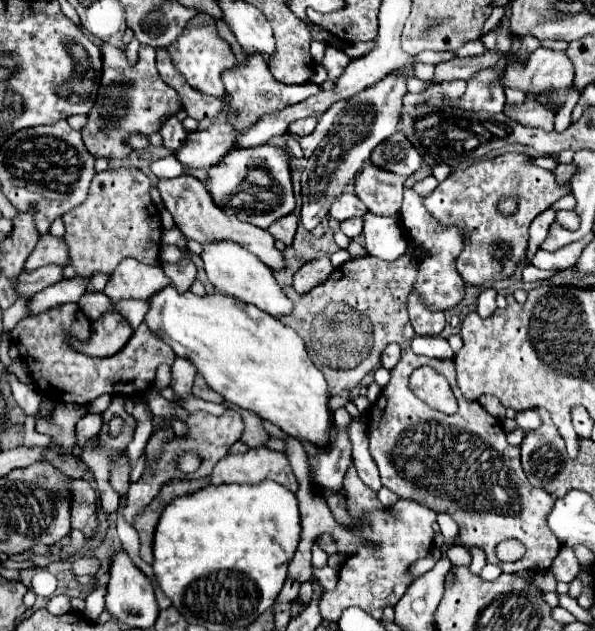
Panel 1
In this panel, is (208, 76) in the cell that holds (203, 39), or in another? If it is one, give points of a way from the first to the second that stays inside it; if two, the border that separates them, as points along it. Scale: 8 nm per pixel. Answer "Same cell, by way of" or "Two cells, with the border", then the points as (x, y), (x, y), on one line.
Same cell, by way of (212, 73)

